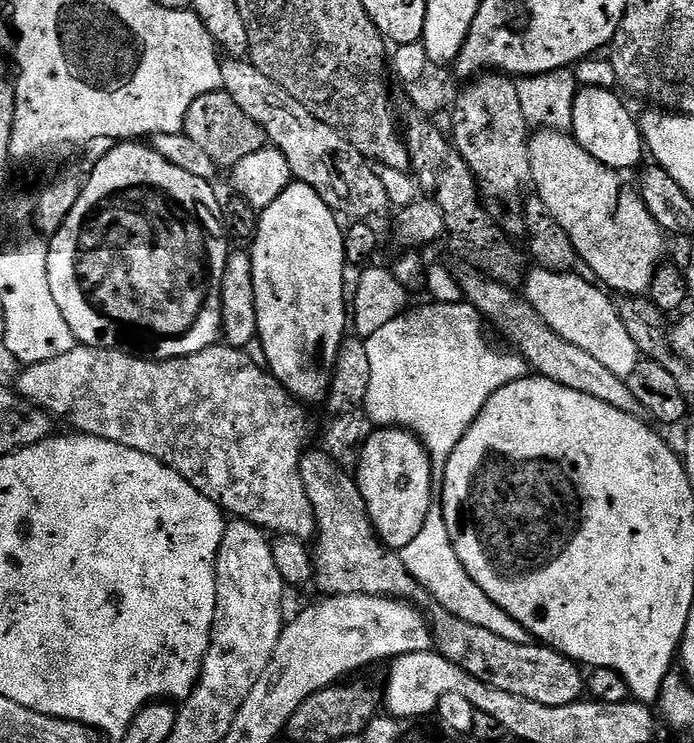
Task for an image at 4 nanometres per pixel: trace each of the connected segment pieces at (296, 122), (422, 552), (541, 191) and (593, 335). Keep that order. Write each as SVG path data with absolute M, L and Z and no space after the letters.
M225 59L220 69L223 91L229 92L234 102L238 102L238 107L264 128L267 143L279 150L286 162L290 162L293 177L299 183L318 190L322 202L326 202L333 212L341 217L349 216L347 219L352 222L368 222L373 219L371 216L389 211L379 171L358 150L354 150L338 130L330 130L326 122L318 122L318 118L314 118L298 98L290 98L278 82L266 78L266 74L247 59Z
M444 523L424 524L418 538L414 538L410 546L403 548L402 555L408 573L424 586L424 591L435 603L450 610L450 614L474 626L482 626L482 630L490 630L490 634L498 634L498 638L506 638L510 642L529 643L527 630L518 622L514 622L514 618L510 618L510 614L506 614L502 606L490 602L490 598L482 594L482 586L478 586L478 582L474 582L474 578L466 574L462 562L458 562L458 554L450 542L450 534Z
M540 130L529 139L530 170L535 195L550 210L550 214L562 226L562 230L570 238L577 257L594 274L598 274L600 284L605 289L613 288L624 298L640 298L651 289L656 271L662 266L660 260L664 256L664 240L666 233L650 218L650 210L642 202L639 191L635 187L627 188L619 171L607 168L598 158L586 154L582 146L571 135L563 132Z
M545 268L531 269L524 280L524 297L537 310L539 316L556 334L565 338L568 342L579 346L593 355L602 366L609 367L618 377L627 379L634 372L635 366L640 361L640 353L637 344L626 331L626 326L620 319L617 305L606 296L608 295L599 285L594 285L578 278L574 272L554 272Z

